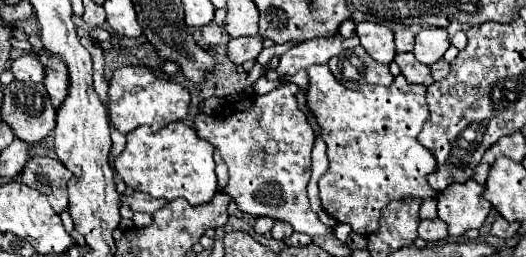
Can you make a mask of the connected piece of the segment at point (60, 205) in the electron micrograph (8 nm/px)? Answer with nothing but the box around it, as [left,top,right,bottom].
[21,158,71,214]

